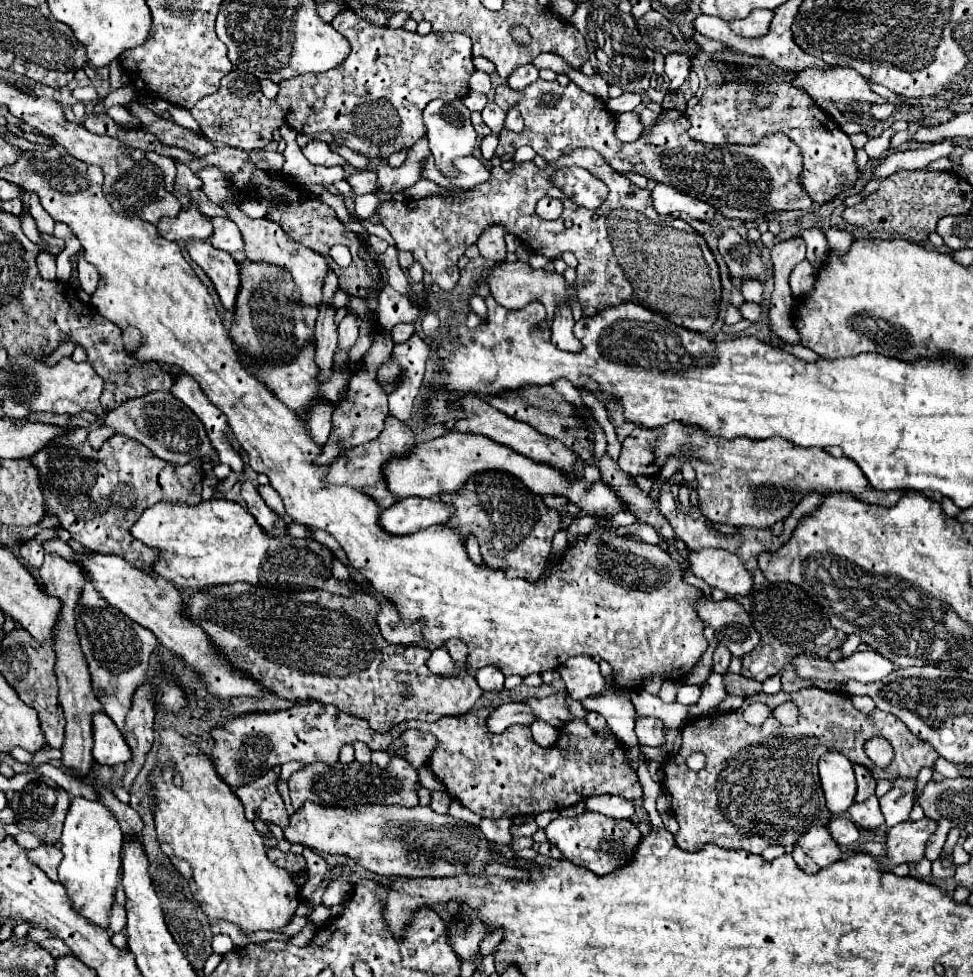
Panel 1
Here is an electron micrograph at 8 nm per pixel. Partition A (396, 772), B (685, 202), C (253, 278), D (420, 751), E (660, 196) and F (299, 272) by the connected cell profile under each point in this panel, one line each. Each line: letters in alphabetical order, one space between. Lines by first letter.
A
B E
C
D
F

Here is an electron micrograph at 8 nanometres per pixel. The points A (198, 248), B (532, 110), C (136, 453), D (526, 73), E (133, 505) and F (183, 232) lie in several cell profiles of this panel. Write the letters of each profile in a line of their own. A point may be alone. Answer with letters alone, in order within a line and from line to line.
A
B
C E
D
F

